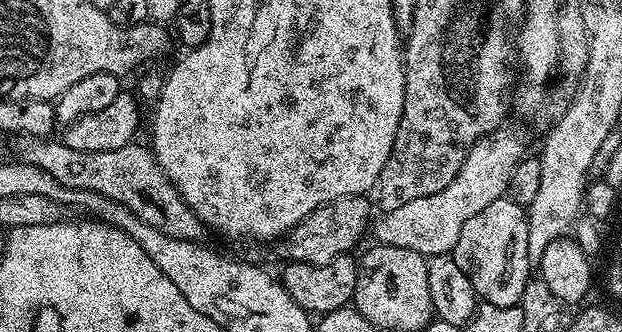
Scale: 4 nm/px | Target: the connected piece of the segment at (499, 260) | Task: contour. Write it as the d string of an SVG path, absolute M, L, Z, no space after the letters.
M505 196L488 203L484 211L472 215L456 239L453 259L456 267L468 275L475 293L487 305L512 307L519 304L524 289L532 278L532 266L528 257L529 219L527 210L512 203Z

